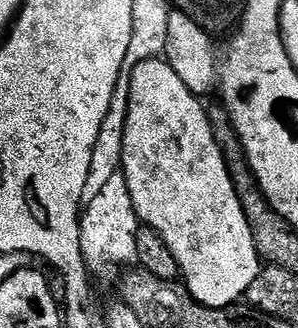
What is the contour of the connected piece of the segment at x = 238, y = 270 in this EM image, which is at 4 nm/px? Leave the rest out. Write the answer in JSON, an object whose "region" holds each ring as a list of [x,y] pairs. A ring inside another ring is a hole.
{"region":[[[167,58],[142,61],[130,77],[130,109],[126,113],[126,137],[122,174],[130,185],[130,197],[136,218],[154,229],[166,241],[180,266],[183,286],[192,298],[207,307],[231,307],[247,296],[254,277],[262,269],[262,260],[254,245],[246,213],[238,201],[234,181],[226,169],[222,149],[214,141],[205,104],[174,73]]]}

